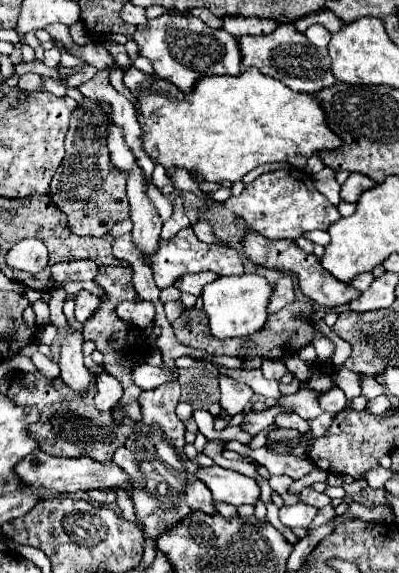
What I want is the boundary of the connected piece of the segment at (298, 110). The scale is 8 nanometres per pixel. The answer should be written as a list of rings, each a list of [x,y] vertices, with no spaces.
[[[133,66],[125,70],[123,82],[139,100],[143,148],[153,162],[159,162],[165,168],[185,168],[189,172],[203,174],[209,182],[235,184],[253,168],[269,162],[291,162],[295,168],[305,168],[311,154],[337,150],[343,142],[329,128],[321,100],[315,98],[315,94],[295,92],[281,80],[261,74],[257,68],[249,68],[237,76],[209,76],[207,80],[199,80],[197,88],[189,94],[181,92],[167,80],[151,82]]]

